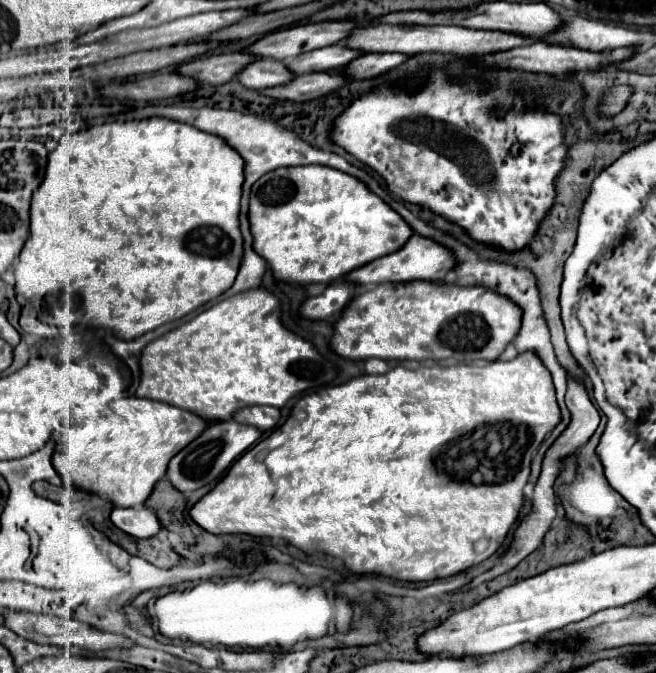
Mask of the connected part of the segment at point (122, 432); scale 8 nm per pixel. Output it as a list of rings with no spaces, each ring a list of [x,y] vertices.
[[[137,396],[121,398],[101,414],[97,434],[89,436],[85,450],[77,450],[77,444],[73,440],[69,456],[69,436],[65,434],[65,442],[53,454],[53,466],[61,474],[65,488],[69,488],[71,480],[85,492],[109,498],[113,506],[133,508],[147,502],[155,484],[165,476],[169,460],[217,422],[219,420],[205,420],[189,410],[181,410],[165,402]]]

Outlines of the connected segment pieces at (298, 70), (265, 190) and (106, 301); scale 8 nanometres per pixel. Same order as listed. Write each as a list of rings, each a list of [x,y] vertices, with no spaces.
[[[335,44],[335,46],[327,46],[321,50],[295,56],[287,60],[287,68],[291,68],[293,74],[307,74],[307,72],[317,72],[317,70],[337,70],[337,68],[345,68],[345,64],[359,58],[361,54],[363,54],[361,50],[351,50],[347,46]]]
[[[291,166],[277,168],[261,176],[251,190],[249,222],[253,234],[253,248],[267,260],[273,276],[283,282],[313,284],[335,282],[349,272],[397,252],[411,236],[413,228],[377,194],[373,194],[361,180],[329,166]]]
[[[145,118],[129,122],[111,122],[101,126],[91,126],[73,134],[65,134],[59,140],[59,146],[49,154],[47,172],[41,188],[37,188],[31,204],[31,234],[21,250],[21,256],[15,262],[17,294],[27,298],[33,304],[41,322],[53,324],[53,320],[65,322],[65,316],[71,316],[77,324],[89,324],[97,328],[111,328],[123,340],[133,340],[155,330],[161,324],[179,320],[197,306],[221,296],[231,288],[241,260],[243,260],[243,236],[239,230],[239,202],[243,188],[243,170],[245,160],[237,150],[233,150],[223,138],[201,132],[189,124],[173,122],[165,118]]]

